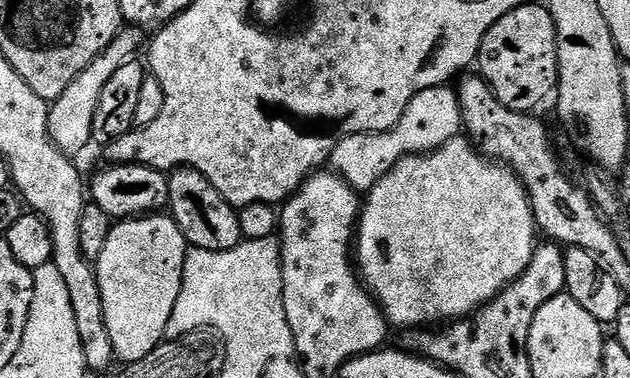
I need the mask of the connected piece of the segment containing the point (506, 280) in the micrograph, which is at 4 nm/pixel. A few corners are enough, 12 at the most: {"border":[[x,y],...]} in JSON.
{"border":[[460,134],[361,204],[353,256],[399,330],[529,266],[531,200]]}

